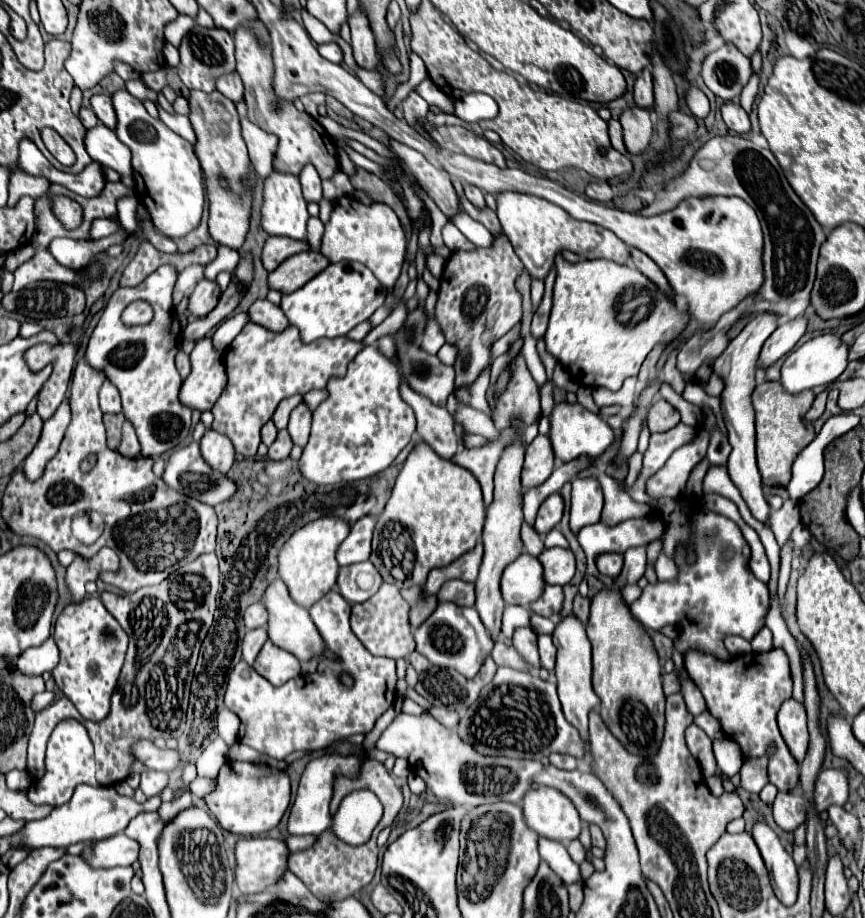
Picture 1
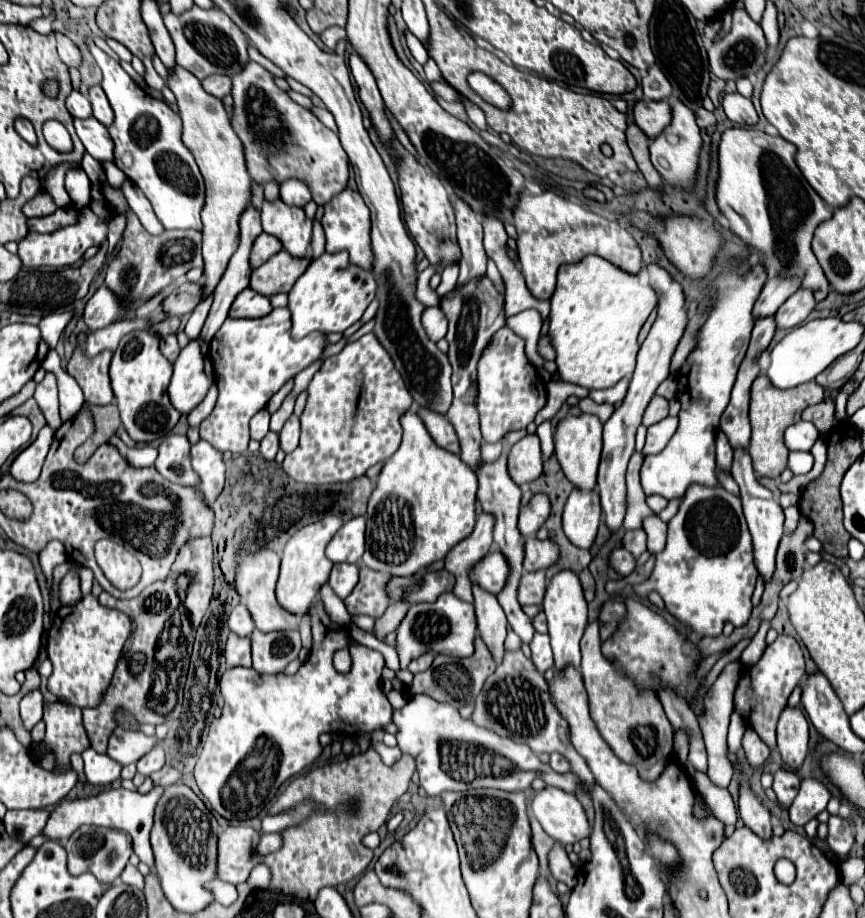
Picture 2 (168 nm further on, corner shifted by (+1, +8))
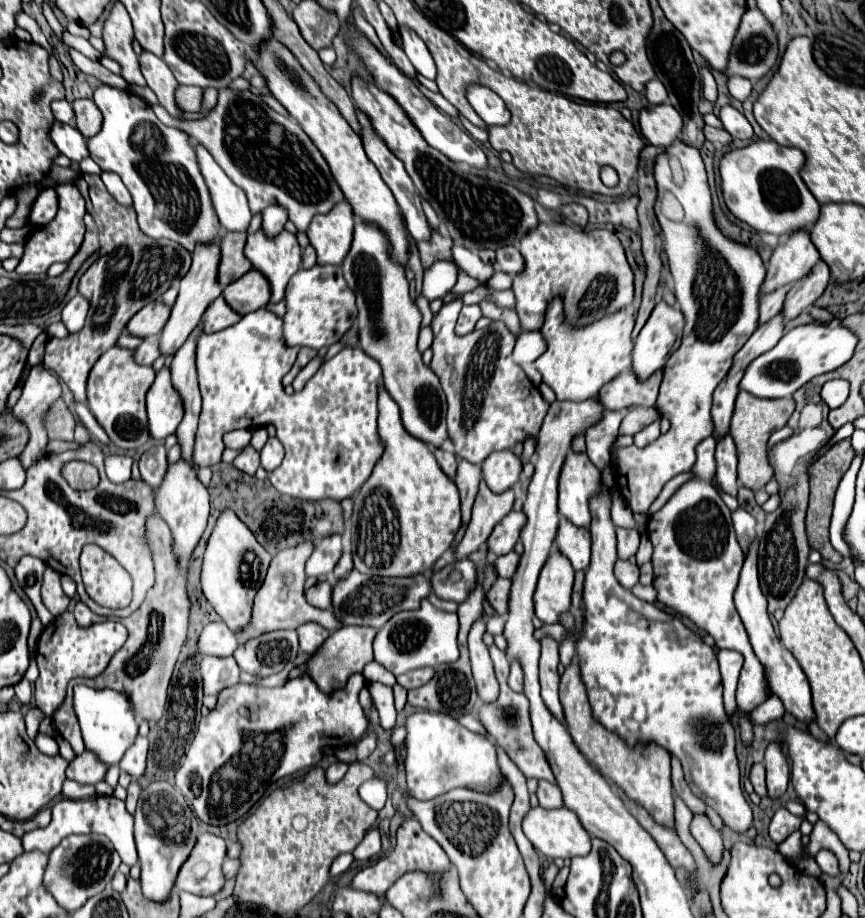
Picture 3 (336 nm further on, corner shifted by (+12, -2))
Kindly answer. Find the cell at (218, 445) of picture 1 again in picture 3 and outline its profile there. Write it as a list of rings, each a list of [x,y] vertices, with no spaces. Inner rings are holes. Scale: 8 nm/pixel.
[[[178,460],[168,468],[164,484],[156,490],[156,510],[172,530],[178,560],[182,564],[188,564],[192,550],[196,548],[200,536],[206,530],[206,520],[210,512],[210,494],[208,494],[208,488],[198,480],[196,466],[188,464],[186,460]]]

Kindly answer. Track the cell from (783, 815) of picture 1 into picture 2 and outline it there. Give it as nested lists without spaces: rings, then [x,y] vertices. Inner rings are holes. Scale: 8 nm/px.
[[[777,770],[773,774],[773,790],[777,794],[777,800],[783,804],[783,806],[791,806],[795,794],[799,792],[799,784],[801,780],[797,778],[795,772],[791,770]]]

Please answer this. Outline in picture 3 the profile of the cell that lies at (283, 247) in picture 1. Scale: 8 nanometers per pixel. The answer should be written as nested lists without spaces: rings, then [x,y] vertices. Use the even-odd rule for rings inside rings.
[[[228,232],[222,240],[222,260],[220,260],[220,284],[228,286],[236,278],[244,276],[248,270],[252,270],[252,262],[244,256],[246,246],[246,234],[242,232]]]

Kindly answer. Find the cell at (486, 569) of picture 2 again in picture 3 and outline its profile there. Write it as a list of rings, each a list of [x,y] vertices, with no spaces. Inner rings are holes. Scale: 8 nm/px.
[[[468,558],[450,562],[440,572],[432,574],[434,594],[458,604],[462,604],[468,598],[468,594],[476,588],[476,582],[478,582],[478,570],[476,564],[472,564],[472,560]]]

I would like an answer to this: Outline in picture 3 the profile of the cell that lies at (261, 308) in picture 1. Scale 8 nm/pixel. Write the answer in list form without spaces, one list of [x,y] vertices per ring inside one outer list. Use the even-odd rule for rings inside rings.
[[[220,296],[220,298],[216,298],[216,300],[208,306],[208,310],[206,310],[204,316],[202,316],[204,332],[206,332],[206,334],[212,334],[212,332],[218,332],[218,330],[224,330],[224,328],[236,324],[240,318],[242,318],[242,316],[240,316],[238,312],[234,312],[234,310],[226,304],[226,300]]]

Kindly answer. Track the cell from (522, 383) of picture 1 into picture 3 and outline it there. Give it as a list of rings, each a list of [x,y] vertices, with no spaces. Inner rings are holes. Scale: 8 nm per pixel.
[[[460,298],[444,304],[440,312],[432,318],[432,332],[434,332],[434,342],[432,342],[432,352],[434,358],[430,362],[430,368],[438,374],[442,382],[442,390],[448,398],[448,436],[454,446],[454,454],[458,458],[466,458],[474,464],[484,462],[492,452],[496,450],[506,450],[512,448],[516,442],[522,442],[528,434],[538,434],[540,424],[548,412],[548,404],[538,392],[538,388],[526,378],[524,370],[514,364],[512,360],[512,350],[514,350],[514,334],[506,328],[504,322],[492,322],[490,326],[482,330],[474,330],[468,336],[456,336],[454,334],[454,324],[457,322],[463,307]]]

